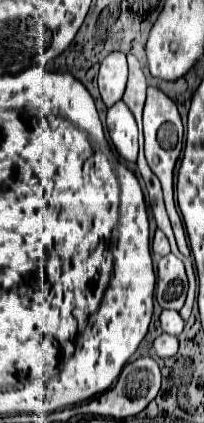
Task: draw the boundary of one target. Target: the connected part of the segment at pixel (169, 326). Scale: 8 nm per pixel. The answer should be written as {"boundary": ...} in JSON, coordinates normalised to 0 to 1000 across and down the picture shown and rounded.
{"boundary":[[[804,733],[794,747],[784,747],[784,766],[794,766],[794,780],[814,790],[843,790],[843,794],[873,794],[892,780],[902,780],[902,757],[892,747],[863,738],[863,733]]]}

